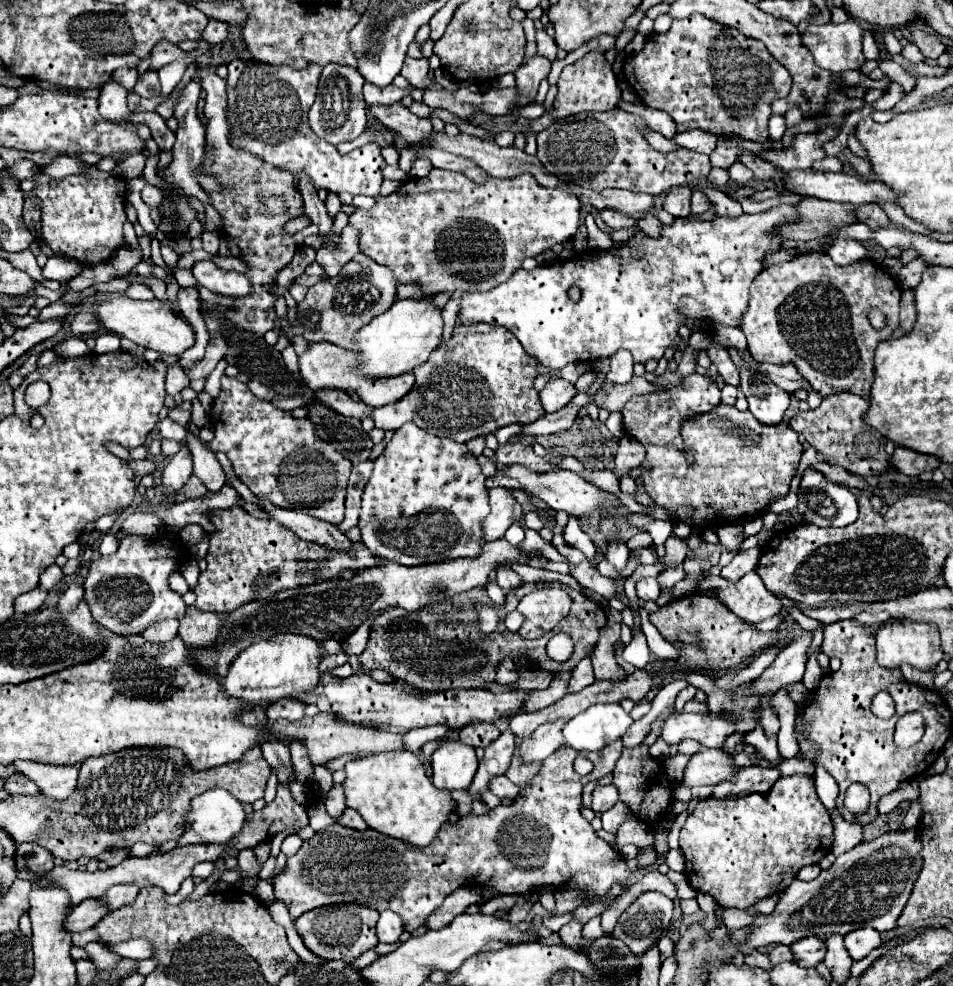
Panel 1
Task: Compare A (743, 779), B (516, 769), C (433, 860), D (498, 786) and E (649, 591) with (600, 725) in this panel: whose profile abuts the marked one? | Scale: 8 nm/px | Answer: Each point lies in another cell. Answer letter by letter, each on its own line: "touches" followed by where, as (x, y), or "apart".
A: apart
B: apart
C: touches (605, 746)
D: apart
E: apart

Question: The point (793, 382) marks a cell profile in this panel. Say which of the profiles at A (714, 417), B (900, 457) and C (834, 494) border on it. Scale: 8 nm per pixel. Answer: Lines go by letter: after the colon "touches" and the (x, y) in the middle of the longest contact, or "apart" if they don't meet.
A: apart
B: apart
C: apart

